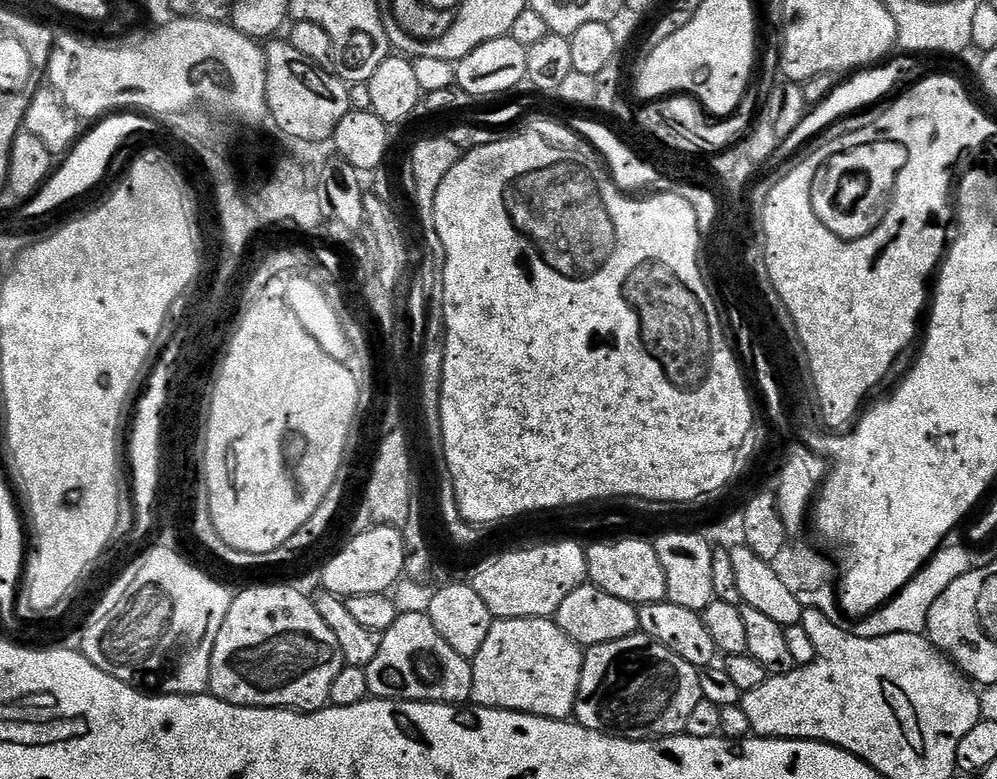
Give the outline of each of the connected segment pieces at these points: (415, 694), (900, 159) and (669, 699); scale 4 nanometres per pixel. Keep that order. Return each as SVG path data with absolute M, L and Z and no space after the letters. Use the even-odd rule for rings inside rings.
M402 612L394 622L394 626L390 626L390 630L383 632L382 646L378 646L378 654L374 657L374 662L370 662L370 666L366 671L368 673L369 693L377 700L417 700L423 704L455 704L457 706L464 706L472 699L471 659L462 654L458 654L458 650L453 650L446 642L446 638L442 638L442 634L438 634L438 630L434 630L434 622L430 622L427 612L423 612L422 614L406 614L405 612Z
M876 140L876 144L868 144L868 148L851 149L844 154L846 156L838 162L846 162L848 180L844 180L846 184L840 186L838 190L832 190L832 196L840 196L836 202L838 206L836 206L836 210L822 210L832 212L832 216L817 218L816 227L818 232L828 232L828 236L832 236L832 240L840 240L840 244L860 244L860 240L868 240L868 236L876 236L876 232L880 228L884 228L884 220L888 220L888 212L892 212L892 203L896 202L894 189L900 188L900 172L904 172L904 168L908 168L908 148L904 148L904 144L895 144L893 140ZM878 158L880 158L880 166L884 160L884 168L880 168L880 170L876 170Z
M637 634L618 638L618 642L599 644L584 652L574 720L583 728L601 732L604 736L617 736L619 740L662 740L684 732L690 713L702 699L700 669L690 666L690 662L682 662L678 654L666 650L666 646L654 642L654 638Z

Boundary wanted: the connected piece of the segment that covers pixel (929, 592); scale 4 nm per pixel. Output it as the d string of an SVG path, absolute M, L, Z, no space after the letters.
M945 543L936 549L932 559L916 573L911 582L912 604L896 604L900 602L889 602L879 609L878 614L873 614L859 622L851 625L850 631L858 638L882 638L886 634L924 634L928 630L928 619L930 618L930 606L938 602L938 594L950 586L962 574L971 572L974 567L972 556L960 544Z

